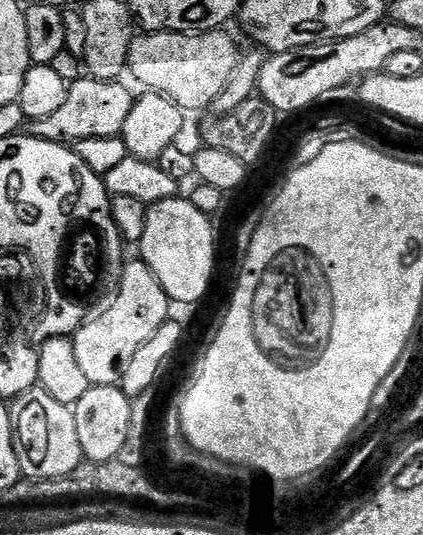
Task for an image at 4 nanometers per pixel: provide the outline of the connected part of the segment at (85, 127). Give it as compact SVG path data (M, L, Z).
M83 78L70 85L68 98L64 98L60 110L55 110L48 118L29 121L28 132L37 140L67 146L76 146L84 138L121 136L135 99L135 93L130 93L118 80Z

